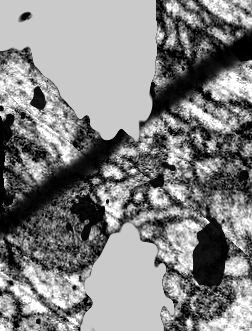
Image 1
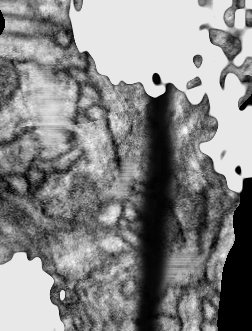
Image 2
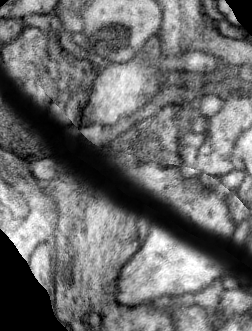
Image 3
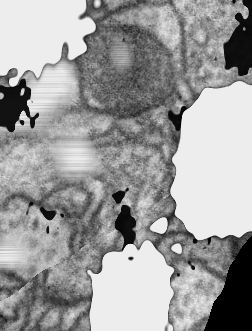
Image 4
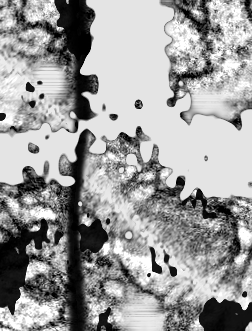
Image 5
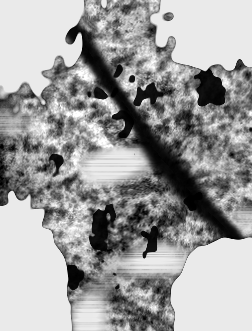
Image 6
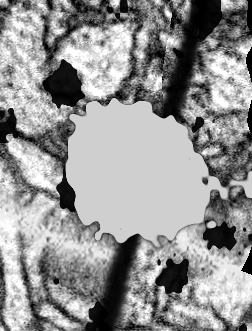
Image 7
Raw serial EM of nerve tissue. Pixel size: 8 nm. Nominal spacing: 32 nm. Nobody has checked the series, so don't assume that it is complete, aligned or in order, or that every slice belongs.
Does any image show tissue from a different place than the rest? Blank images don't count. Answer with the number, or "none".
6

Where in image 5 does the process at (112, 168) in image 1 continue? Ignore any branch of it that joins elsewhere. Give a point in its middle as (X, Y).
(143, 192)

